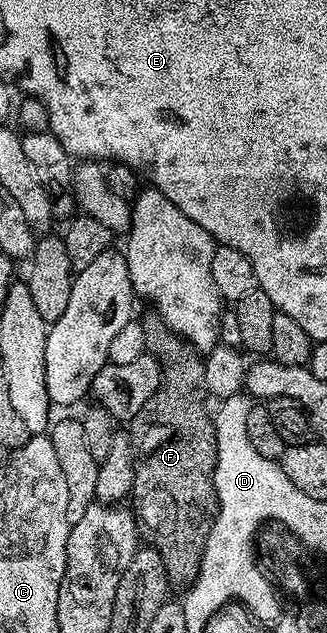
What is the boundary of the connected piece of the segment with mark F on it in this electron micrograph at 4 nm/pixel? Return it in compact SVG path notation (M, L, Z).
M149 313L140 322L145 334L146 352L161 362L161 387L131 421L131 434L137 452L131 510L137 519L140 538L157 550L159 557L163 557L170 584L174 588L185 589L199 573L207 537L213 528L213 518L219 506L213 484L217 468L217 442L213 416L210 408L205 408L205 360L202 352L195 350L178 332L172 331L160 315Z

